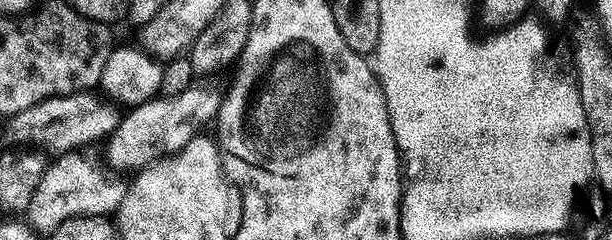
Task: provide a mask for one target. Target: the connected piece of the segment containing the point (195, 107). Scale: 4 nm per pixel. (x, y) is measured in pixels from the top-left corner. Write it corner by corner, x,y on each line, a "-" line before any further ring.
195,85
169,97
155,97
138,107
131,107
118,120
118,127
108,136
110,145
106,151
110,154
110,163
119,172
130,170
130,173
163,159
180,150
188,141
203,130
205,123
213,124
218,118
222,104
222,95
210,87

